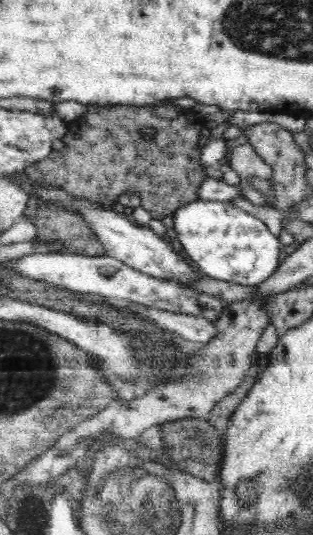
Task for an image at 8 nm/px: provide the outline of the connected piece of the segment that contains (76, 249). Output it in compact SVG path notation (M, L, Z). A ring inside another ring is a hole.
M32 192L31 198L28 199L27 208L22 216L30 217L37 226L37 233L35 240L45 242L46 244L63 244L63 252L70 254L82 254L86 256L102 256L105 254L104 247L97 235L93 233L92 227L89 226L85 219L82 219L77 210L67 208L63 204L54 204L53 202L46 202L42 196Z

